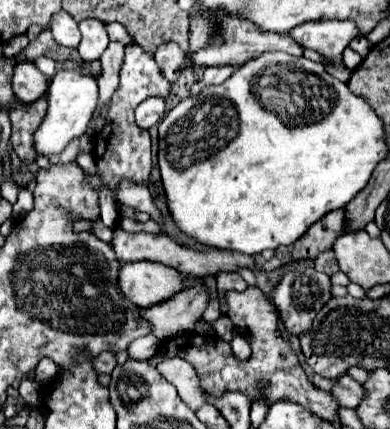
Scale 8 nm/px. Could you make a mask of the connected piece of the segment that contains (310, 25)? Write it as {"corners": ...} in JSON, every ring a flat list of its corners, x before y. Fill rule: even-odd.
{"corners":[[349,20,305,22,289,32,297,44,319,52,331,66,343,66,343,50,357,34,355,24]]}

